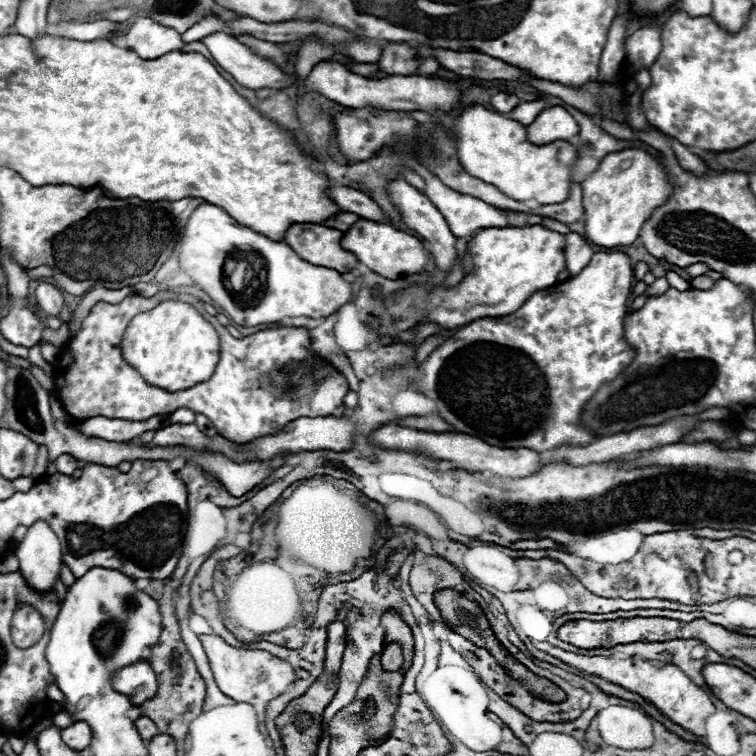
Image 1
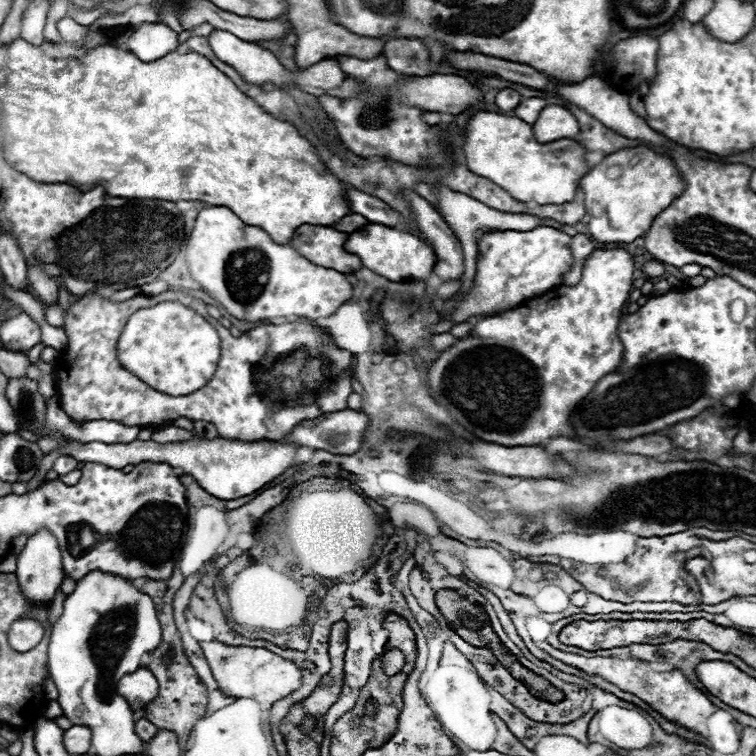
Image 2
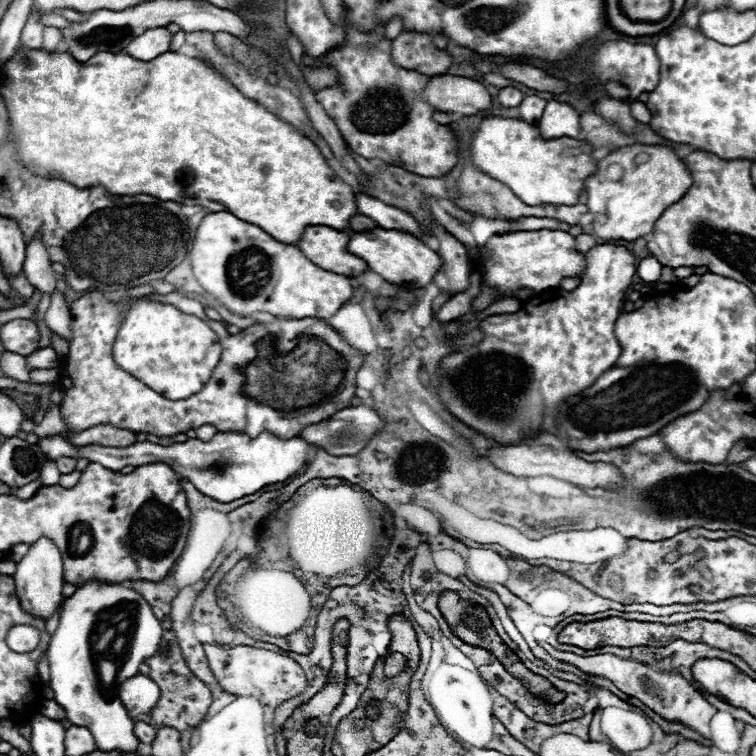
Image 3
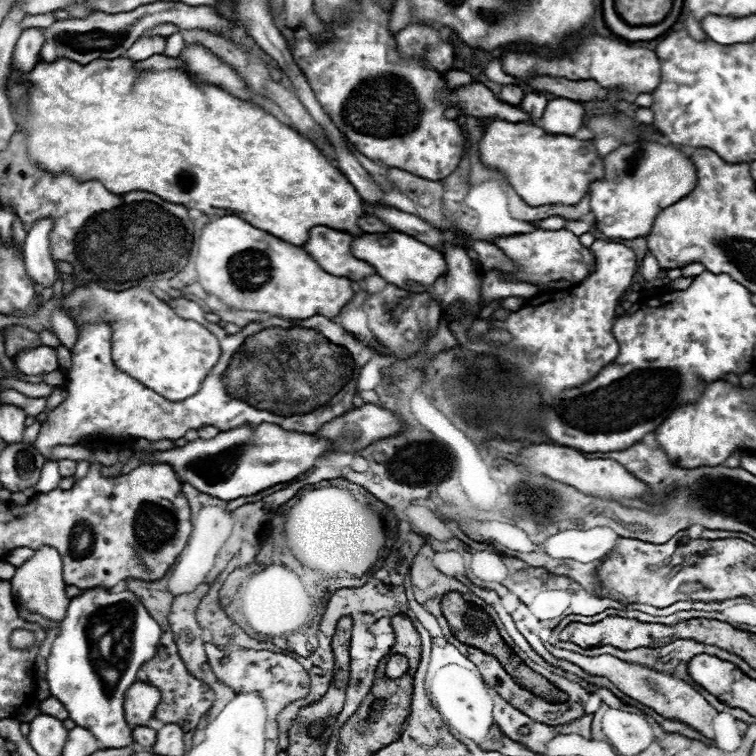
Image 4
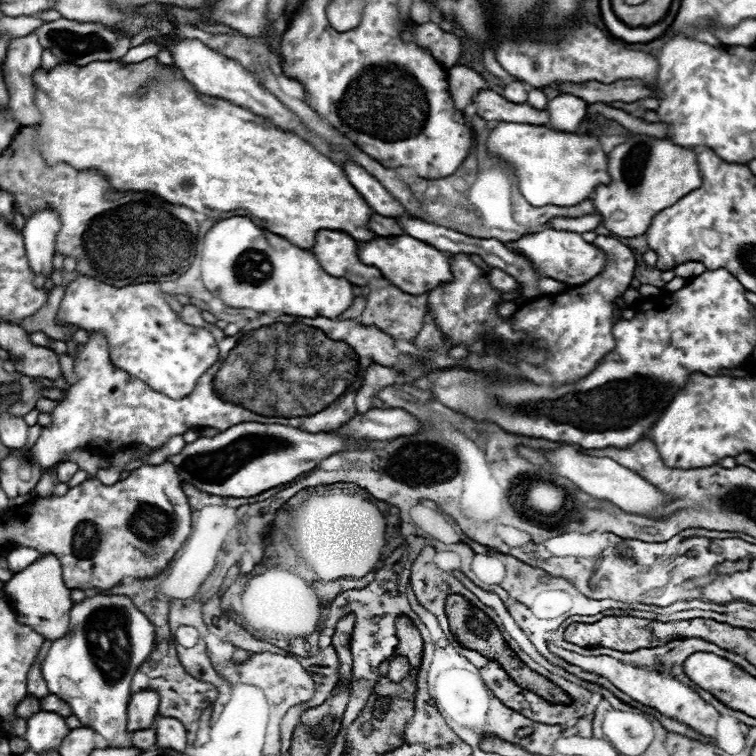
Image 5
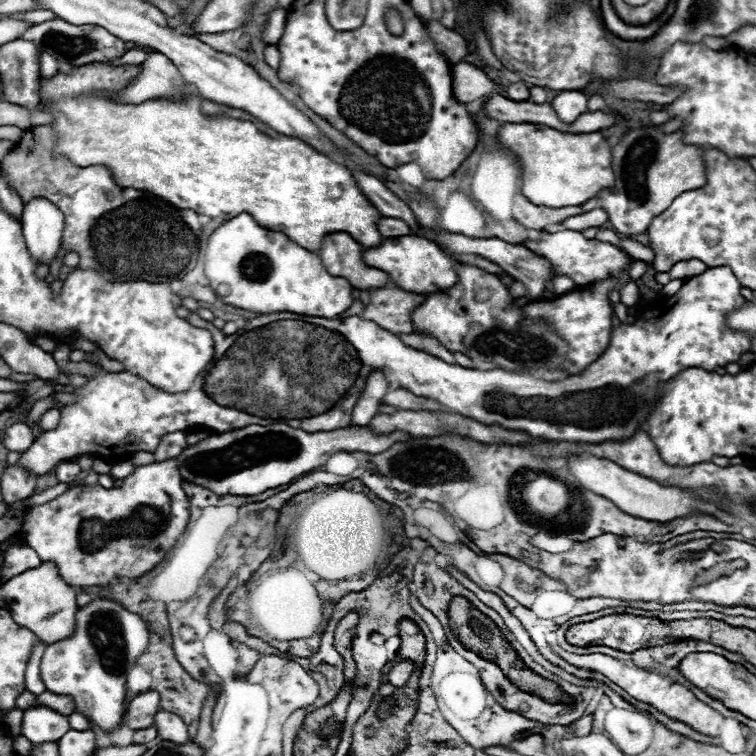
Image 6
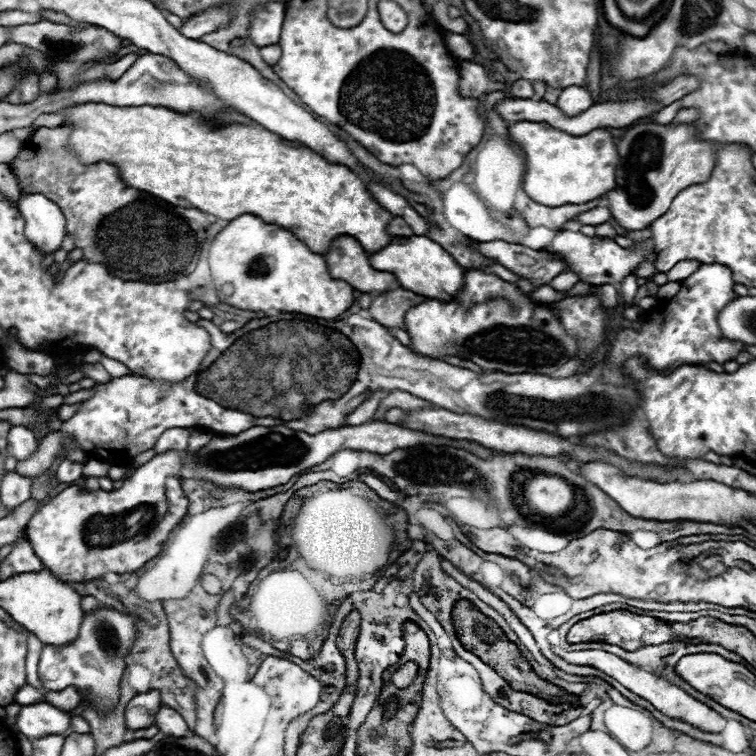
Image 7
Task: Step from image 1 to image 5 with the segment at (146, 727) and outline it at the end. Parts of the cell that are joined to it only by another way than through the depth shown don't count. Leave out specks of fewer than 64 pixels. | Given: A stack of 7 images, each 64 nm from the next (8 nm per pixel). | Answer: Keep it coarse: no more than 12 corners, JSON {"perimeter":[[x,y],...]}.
{"perimeter":[[154,728],[132,732],[132,744],[148,750],[156,744]]}

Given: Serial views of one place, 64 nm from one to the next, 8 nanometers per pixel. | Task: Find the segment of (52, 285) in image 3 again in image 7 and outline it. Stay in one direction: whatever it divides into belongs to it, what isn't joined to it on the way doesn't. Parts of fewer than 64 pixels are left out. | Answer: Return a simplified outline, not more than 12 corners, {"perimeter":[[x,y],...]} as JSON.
{"perimeter":[[20,194],[26,238],[44,254],[66,234],[62,210],[44,194]]}

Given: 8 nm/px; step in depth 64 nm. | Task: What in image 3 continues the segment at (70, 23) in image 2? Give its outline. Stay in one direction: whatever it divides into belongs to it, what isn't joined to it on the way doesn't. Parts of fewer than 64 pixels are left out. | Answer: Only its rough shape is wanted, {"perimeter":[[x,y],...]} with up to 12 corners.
{"perimeter":[[58,12],[44,14],[40,22],[44,26],[66,28],[70,22]]}

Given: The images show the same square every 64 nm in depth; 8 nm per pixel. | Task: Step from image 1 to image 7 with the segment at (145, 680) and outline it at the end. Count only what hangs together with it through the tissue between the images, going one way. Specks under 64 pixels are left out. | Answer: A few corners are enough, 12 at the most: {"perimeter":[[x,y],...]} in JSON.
{"perimeter":[[158,690],[136,694],[124,712],[126,728],[152,726],[162,702]]}

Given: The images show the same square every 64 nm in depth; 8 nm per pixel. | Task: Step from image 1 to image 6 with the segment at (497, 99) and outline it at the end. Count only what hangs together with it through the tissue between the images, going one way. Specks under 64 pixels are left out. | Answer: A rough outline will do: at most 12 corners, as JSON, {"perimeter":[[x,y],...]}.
{"perimeter":[[526,82],[508,86],[510,100],[528,100],[530,88]]}

